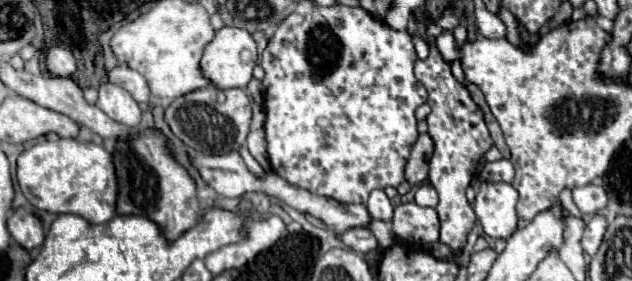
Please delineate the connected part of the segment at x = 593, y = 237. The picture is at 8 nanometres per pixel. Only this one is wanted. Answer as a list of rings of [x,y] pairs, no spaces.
[[[592,216],[590,222],[586,224],[584,236],[582,236],[582,248],[584,248],[590,256],[596,254],[600,242],[602,242],[604,232],[606,232],[606,218],[602,218],[602,216]]]

